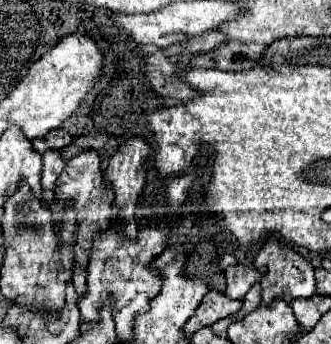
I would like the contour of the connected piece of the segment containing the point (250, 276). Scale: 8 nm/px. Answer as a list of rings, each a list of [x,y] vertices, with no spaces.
[[[235,264],[235,266],[229,266],[225,270],[225,276],[227,276],[225,296],[241,300],[249,292],[251,284],[261,280],[263,270],[259,270],[255,266],[249,266],[249,264]]]

